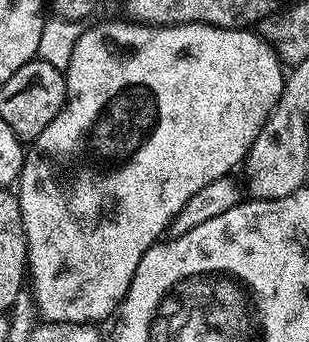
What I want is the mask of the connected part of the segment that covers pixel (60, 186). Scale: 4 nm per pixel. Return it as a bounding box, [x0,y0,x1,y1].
[17,20,285,324]

